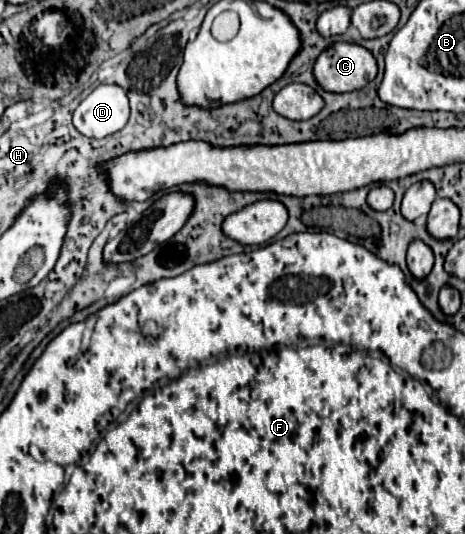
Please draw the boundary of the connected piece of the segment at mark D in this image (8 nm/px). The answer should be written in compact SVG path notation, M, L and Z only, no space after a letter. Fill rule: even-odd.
M98 85L74 111L74 127L94 139L104 139L128 123L128 97L120 85Z

